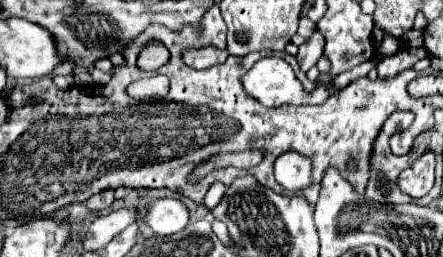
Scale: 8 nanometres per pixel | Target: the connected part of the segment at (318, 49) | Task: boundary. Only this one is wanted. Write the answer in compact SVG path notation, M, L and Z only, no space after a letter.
M315 29L313 35L311 35L303 45L299 45L297 61L299 61L301 71L307 73L307 71L319 61L319 57L323 55L323 47L325 47L325 39L323 39L321 33L317 33L317 29Z

